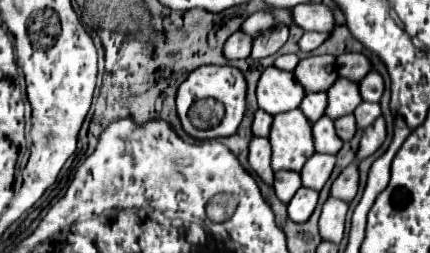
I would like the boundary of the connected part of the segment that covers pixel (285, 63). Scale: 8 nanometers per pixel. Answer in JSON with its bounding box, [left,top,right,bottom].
[274,54,300,70]

